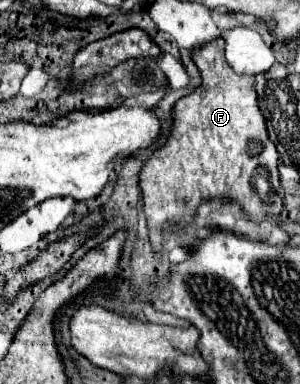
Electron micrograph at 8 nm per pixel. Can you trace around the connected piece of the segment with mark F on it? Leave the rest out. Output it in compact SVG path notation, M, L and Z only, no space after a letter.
M222 36L214 42L206 42L196 52L192 52L192 60L200 70L202 84L194 88L192 94L180 98L172 108L174 126L166 138L166 144L158 148L146 162L140 172L140 190L148 220L150 242L154 250L162 248L162 224L190 224L194 218L194 210L198 208L202 198L220 198L228 196L238 202L244 212L260 222L266 216L278 216L282 210L282 198L276 194L276 186L280 186L280 174L276 168L278 152L274 142L268 138L264 116L258 108L258 98L254 90L254 76L236 74L226 58L224 58L224 40Z

